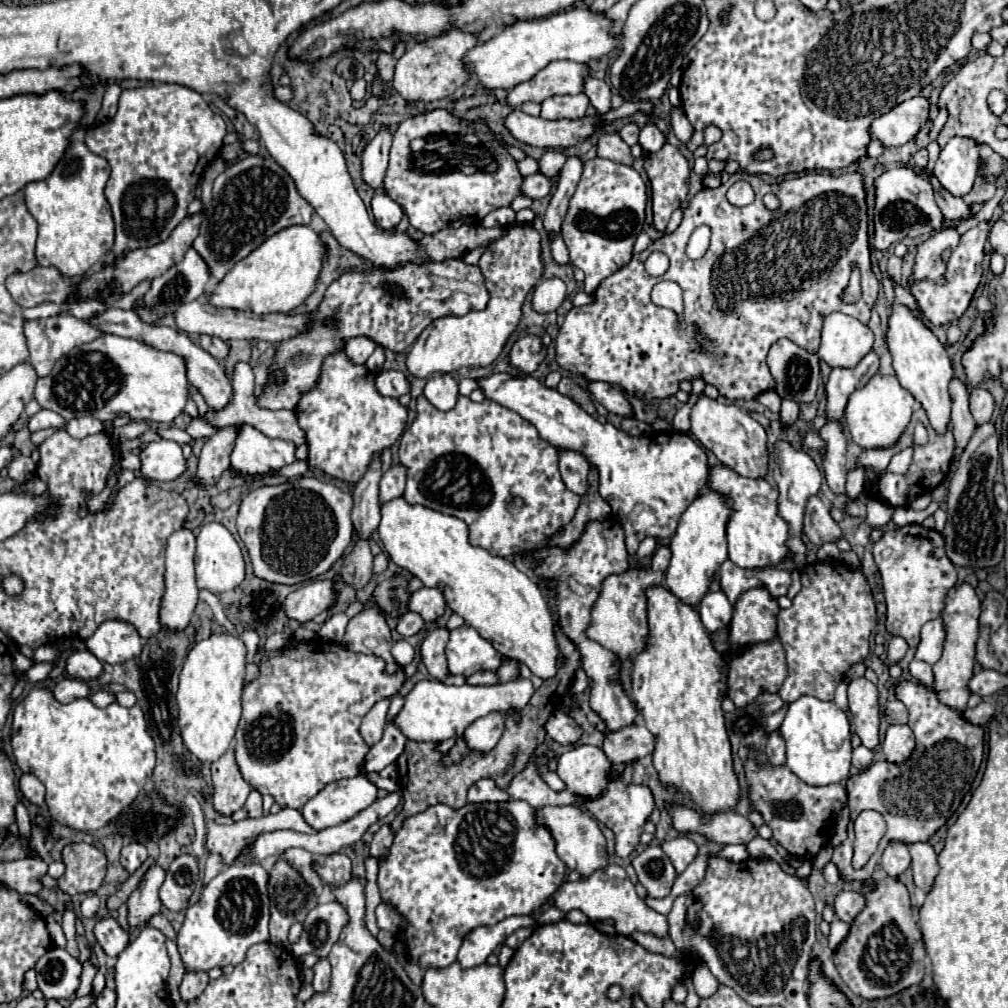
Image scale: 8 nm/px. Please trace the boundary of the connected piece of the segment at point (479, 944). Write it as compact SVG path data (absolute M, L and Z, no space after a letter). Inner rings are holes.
M523 915L523 917L507 917L495 925L477 927L463 939L457 961L461 963L463 969L477 967L485 963L485 959L495 951L497 945L501 945L507 939L507 935L515 933L521 927L535 927L535 925L537 925L535 917Z

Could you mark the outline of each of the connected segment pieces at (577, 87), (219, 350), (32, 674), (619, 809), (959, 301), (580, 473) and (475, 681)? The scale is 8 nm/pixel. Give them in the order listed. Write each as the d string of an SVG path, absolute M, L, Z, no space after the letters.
M557 61L549 63L541 75L529 79L529 83L521 83L521 87L513 87L509 93L509 105L523 105L527 101L545 101L553 95L577 95L583 91L583 83L591 67L585 63L573 61Z
M201 335L201 343L199 343L205 351L209 351L217 361L223 361L225 355L229 353L229 345L217 337L209 337L209 335Z
M55 661L53 663L49 663L49 665L33 665L31 669L27 669L27 681L29 683L41 683L41 681L45 681L45 677L49 675L49 671L53 669L53 665L55 665Z
M611 775L607 789L599 797L595 797L595 799L581 797L577 805L585 807L589 813L593 813L593 817L597 817L601 823L605 823L615 833L615 853L621 859L627 859L639 845L639 835L643 833L643 825L649 819L649 815L655 807L655 801L653 801L653 793L647 785L625 783L623 777Z
M987 221L979 223L977 227L969 229L963 237L961 237L961 243L959 247L953 251L953 255L949 257L946 263L945 271L945 285L937 285L929 279L925 281L917 281L913 283L911 287L911 293L913 297L917 299L923 315L933 323L933 325L951 325L955 323L963 311L969 307L971 299L973 299L973 293L981 281L981 273L983 273L983 247L985 247L985 241L987 241L987 235L989 235L989 229L991 225Z
M559 451L559 471L569 487L569 491L583 495L587 491L587 475L589 475L587 459L577 451Z
M477 671L467 679L469 685L493 685L497 683L497 673L495 671Z

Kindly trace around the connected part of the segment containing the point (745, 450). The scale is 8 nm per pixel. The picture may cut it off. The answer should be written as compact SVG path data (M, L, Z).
M703 395L691 409L691 433L705 449L713 451L719 461L735 469L739 475L753 479L761 479L767 475L767 435L765 429L745 409L737 405L721 405Z

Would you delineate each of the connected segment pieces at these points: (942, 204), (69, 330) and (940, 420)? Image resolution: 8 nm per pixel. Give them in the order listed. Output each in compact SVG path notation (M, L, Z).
M929 175L929 179L931 179L933 191L935 191L937 207L941 209L943 217L947 217L947 219L963 219L963 217L969 215L969 207L963 203L963 199L949 195L949 191L945 191L941 187L941 183L937 183L937 177L935 175Z
M53 315L47 319L35 319L35 321L25 321L25 337L27 337L27 345L29 345L29 363L33 365L37 377L45 377L49 375L49 371L53 369L53 363L57 359L61 359L61 355L69 353L73 347L83 345L83 343L91 343L93 339L101 337L103 331L99 327L93 327L89 321L85 319L77 319L73 315Z
M893 303L887 321L887 347L893 357L893 369L899 383L911 391L911 395L921 403L927 411L927 417L937 433L943 433L947 423L951 421L951 399L949 399L949 381L953 377L951 361L947 349L941 341L931 333L931 329L923 323L923 319L915 317L907 305Z

